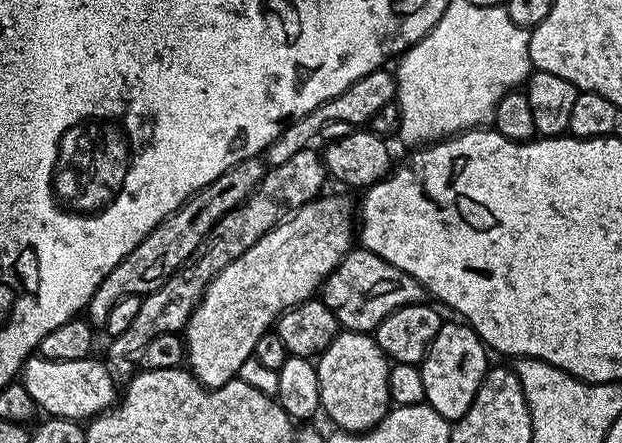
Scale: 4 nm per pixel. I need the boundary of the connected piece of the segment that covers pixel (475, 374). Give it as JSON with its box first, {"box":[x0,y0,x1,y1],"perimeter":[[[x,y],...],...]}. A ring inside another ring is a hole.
{"box":[419,321,491,424],"perimeter":[[[446,321],[439,328],[439,332],[435,332],[435,340],[431,340],[425,359],[419,364],[423,376],[425,402],[435,408],[435,412],[439,412],[439,416],[446,418],[450,424],[462,418],[467,408],[471,408],[475,392],[479,392],[485,373],[491,369],[490,355],[481,337],[464,322],[452,321]]]}

